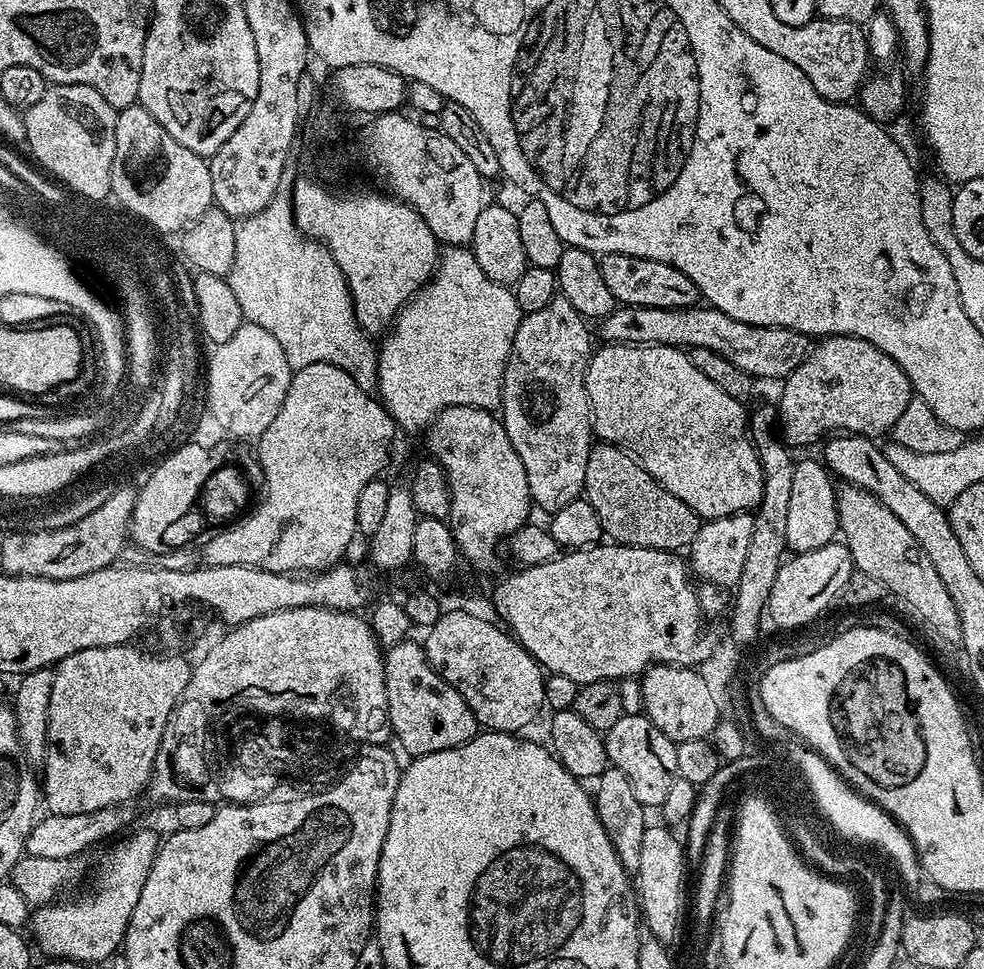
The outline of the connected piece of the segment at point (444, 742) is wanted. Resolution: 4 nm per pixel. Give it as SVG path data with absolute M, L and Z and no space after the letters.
M409 638L387 649L384 658L388 717L394 739L402 742L413 758L450 750L478 735L476 715L470 706L428 664L423 643Z

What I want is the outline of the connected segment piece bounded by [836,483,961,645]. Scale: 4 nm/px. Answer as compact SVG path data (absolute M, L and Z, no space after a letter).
M849 483L843 487L836 493L840 519L838 532L842 543L850 550L855 571L878 578L889 594L896 595L906 607L913 608L946 643L959 645L960 615L954 606L954 598L950 598L946 582L938 578L934 562L930 562L922 546L914 542L914 534L910 534L910 530L906 530L906 526L902 526L902 522L874 498L874 494Z

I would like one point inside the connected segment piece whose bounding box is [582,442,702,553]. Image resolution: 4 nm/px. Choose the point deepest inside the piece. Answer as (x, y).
(634, 509)

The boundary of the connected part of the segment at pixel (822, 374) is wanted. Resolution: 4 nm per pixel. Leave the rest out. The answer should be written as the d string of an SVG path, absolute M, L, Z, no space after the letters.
M826 336L811 345L808 356L783 381L778 403L778 428L785 444L812 444L823 432L827 434L851 434L880 438L883 432L890 433L897 427L902 412L914 395L912 384L906 374L878 346L857 336Z

